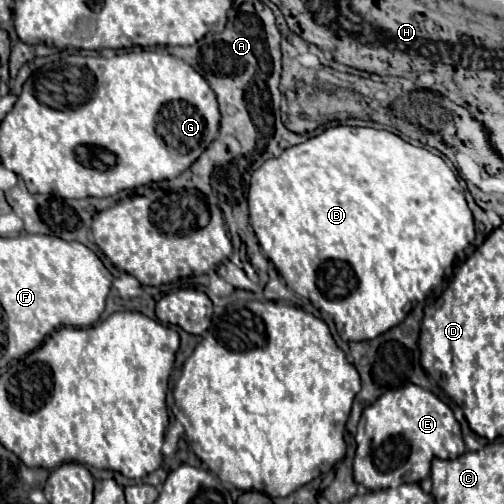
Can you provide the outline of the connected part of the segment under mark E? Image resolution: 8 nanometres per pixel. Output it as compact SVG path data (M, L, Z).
M414 384L388 390L364 410L356 444L354 480L368 490L386 490L404 482L420 482L430 474L432 458L454 460L466 452L460 424L452 410L432 392Z

